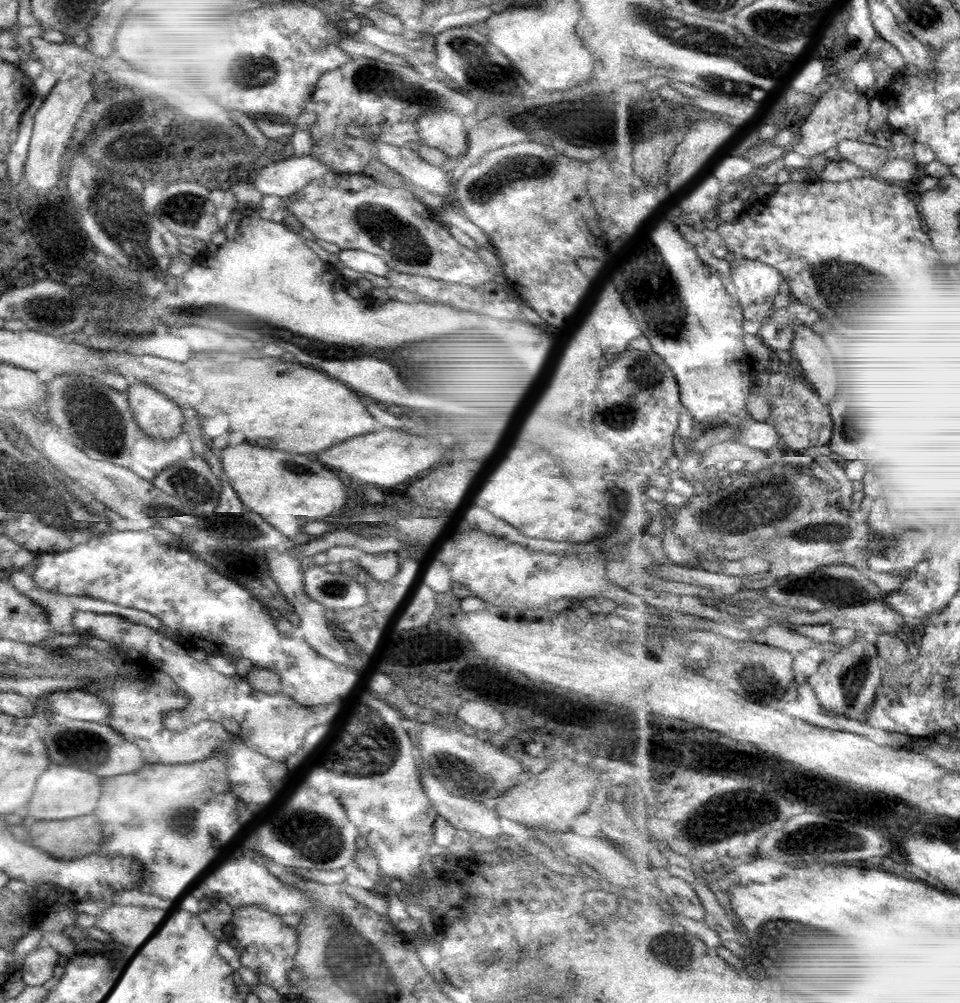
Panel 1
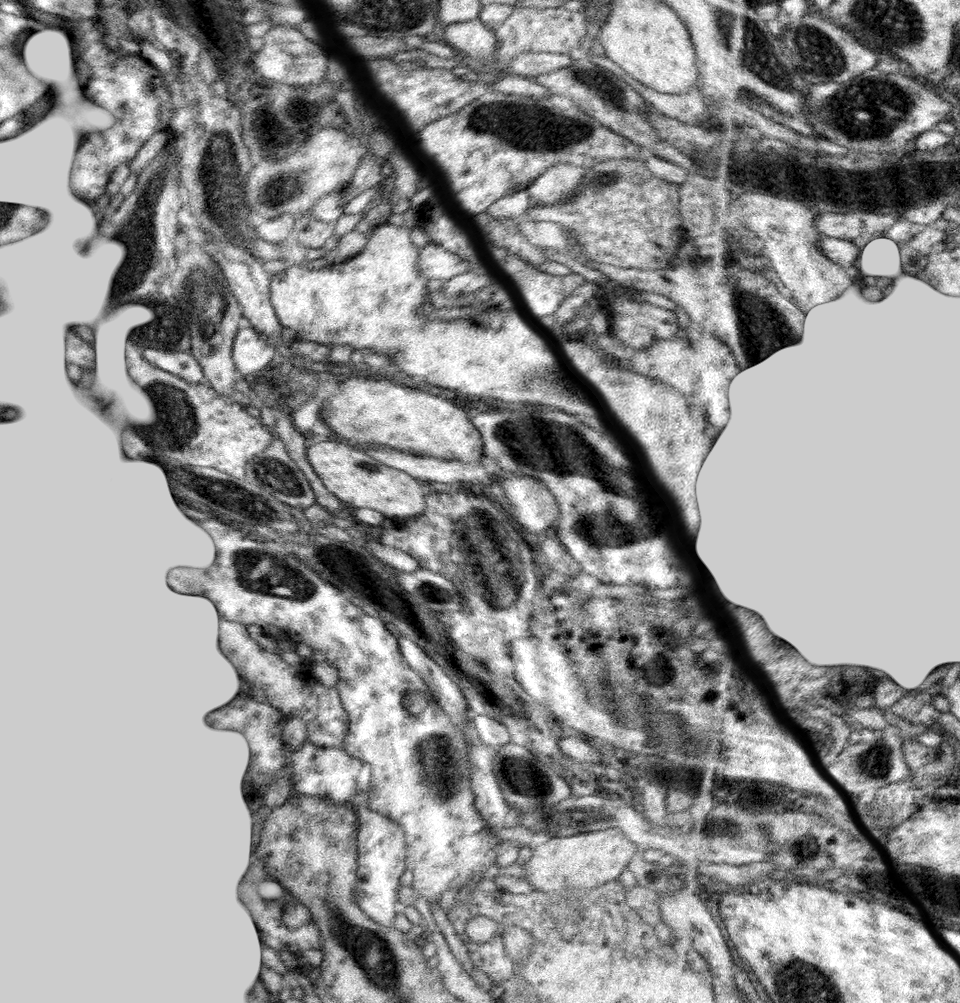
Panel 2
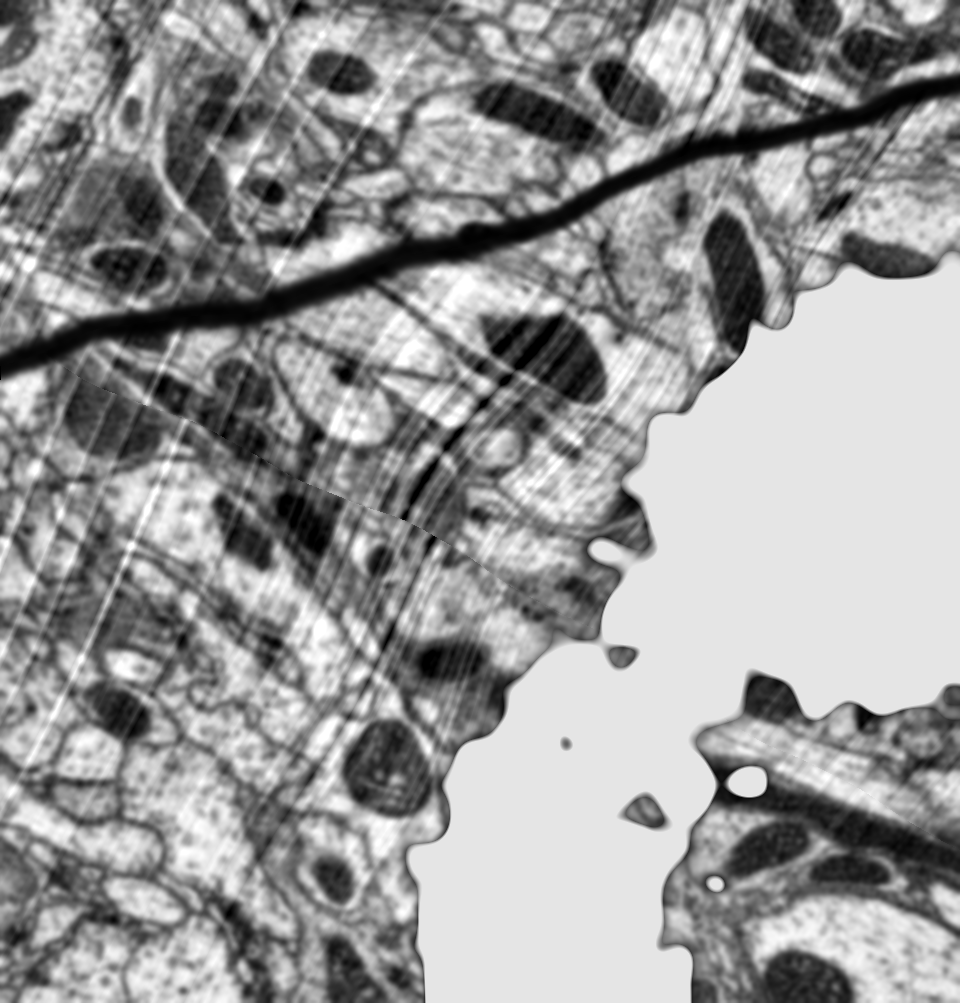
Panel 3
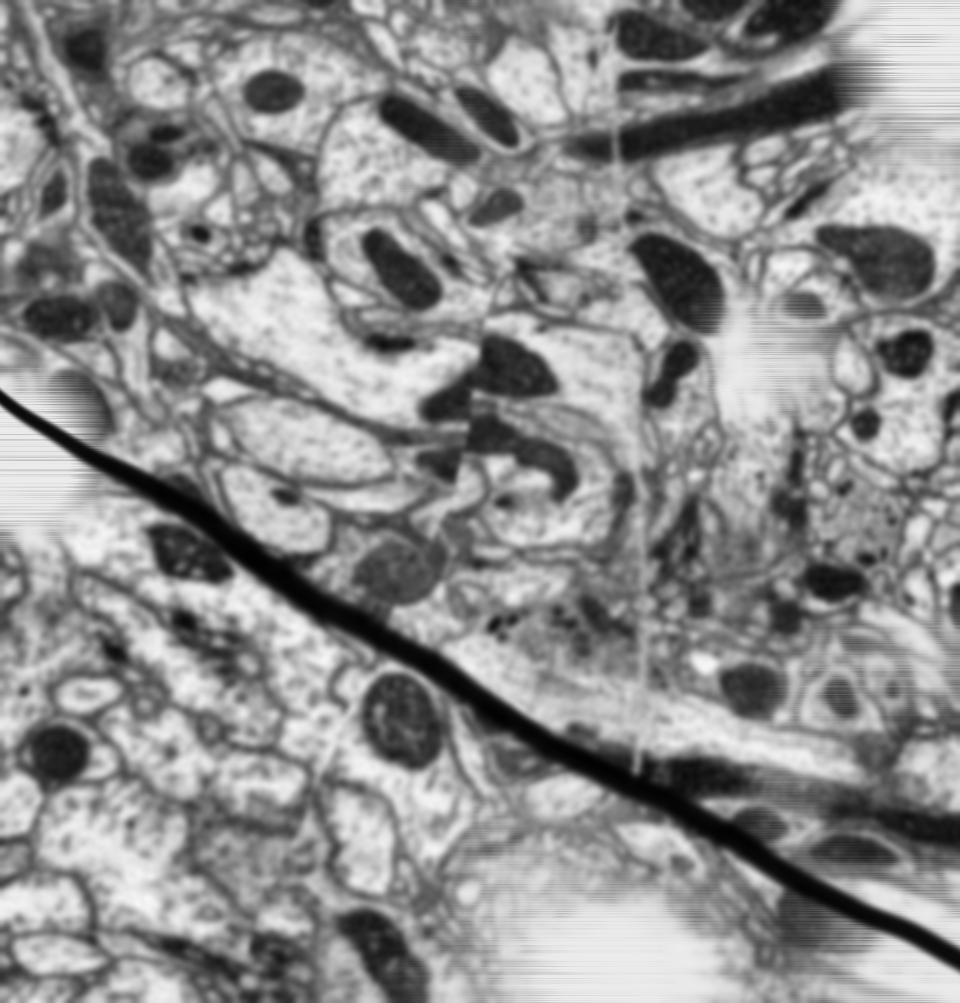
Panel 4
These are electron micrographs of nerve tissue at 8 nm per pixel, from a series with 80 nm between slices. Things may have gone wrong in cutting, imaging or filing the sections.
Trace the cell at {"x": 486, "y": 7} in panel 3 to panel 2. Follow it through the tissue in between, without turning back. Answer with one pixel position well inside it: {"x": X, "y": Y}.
{"x": 456, "y": 5}

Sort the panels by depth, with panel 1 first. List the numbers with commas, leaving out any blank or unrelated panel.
1, 3, 4, 2

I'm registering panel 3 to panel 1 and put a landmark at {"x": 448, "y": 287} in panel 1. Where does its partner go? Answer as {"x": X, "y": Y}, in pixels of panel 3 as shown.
{"x": 545, "y": 265}

